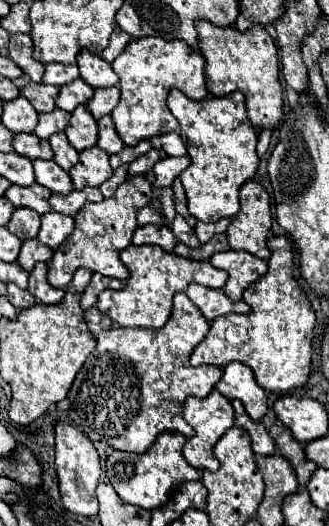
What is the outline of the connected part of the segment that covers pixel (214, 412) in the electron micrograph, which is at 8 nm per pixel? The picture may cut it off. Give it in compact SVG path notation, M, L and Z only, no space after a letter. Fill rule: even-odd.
M212 390L206 398L198 398L198 396L190 396L186 402L184 402L184 410L182 410L182 416L184 420L196 430L196 434L192 438L186 440L184 444L184 456L186 460L198 468L198 470L218 470L218 460L214 458L212 454L212 448L214 444L220 440L220 436L230 430L234 426L234 408L230 404L228 398L220 396L220 392Z

